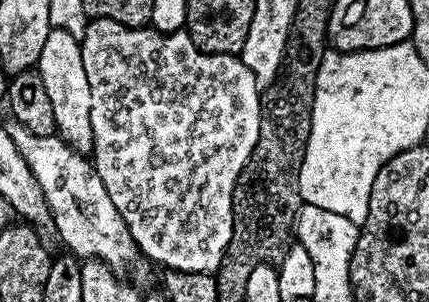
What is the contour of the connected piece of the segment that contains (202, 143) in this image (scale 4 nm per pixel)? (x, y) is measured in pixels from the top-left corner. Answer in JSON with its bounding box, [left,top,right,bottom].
[79,18,261,273]

